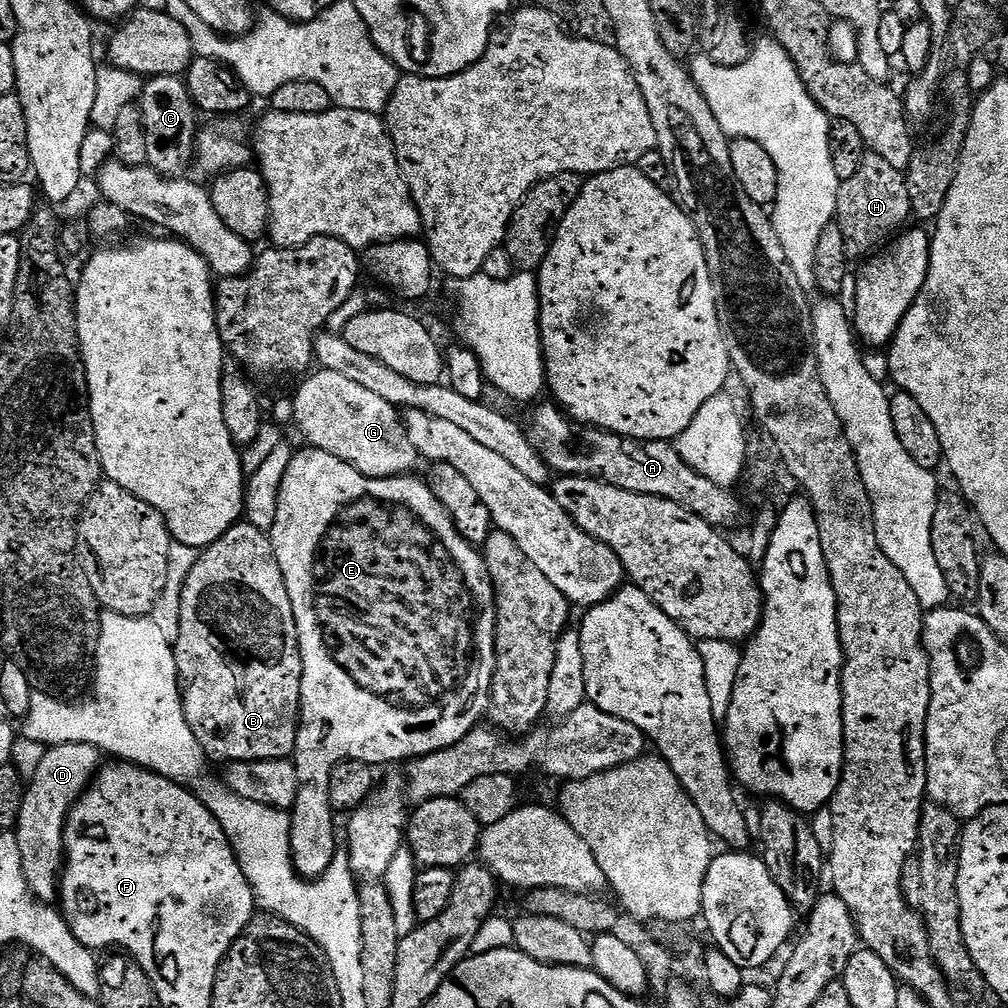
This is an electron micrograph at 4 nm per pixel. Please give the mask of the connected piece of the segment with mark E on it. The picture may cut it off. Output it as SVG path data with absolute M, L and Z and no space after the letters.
M311 446L305 447L305 449L305 452L301 452L300 450L295 453L295 456L290 462L289 469L286 470L285 478L282 479L281 490L278 494L277 518L274 520L274 526L270 535L272 545L274 546L274 554L278 558L278 566L284 575L286 590L290 594L290 606L294 610L294 622L296 623L298 642L300 643L300 657L302 658L302 666L304 667L302 670L302 694L300 695L300 729L296 735L296 750L294 753L294 763L298 770L300 790L298 792L298 798L290 810L292 817L290 846L293 849L292 861L296 867L297 875L305 878L315 878L323 875L338 851L338 845L336 845L336 824L332 821L334 812L330 807L330 774L336 764L340 764L344 760L365 760L367 764L373 766L392 764L395 760L411 762L421 756L429 756L432 752L446 750L450 746L462 742L462 738L466 738L466 734L470 734L473 728L477 727L477 725L483 721L480 719L485 719L488 711L488 703L492 701L492 683L494 682L494 670L496 669L496 595L494 594L492 579L488 573L488 567L484 561L481 549L477 547L477 545L466 542L466 538L462 538L462 534L458 534L458 530L454 526L454 522L450 518L446 506L442 506L442 502L438 502L438 498L434 496L432 489L428 487L423 479L415 480L417 477L412 474L407 476L391 476L390 478L370 478L366 474L354 470L354 466L350 466L346 462L334 458L334 454L326 454L322 450Z

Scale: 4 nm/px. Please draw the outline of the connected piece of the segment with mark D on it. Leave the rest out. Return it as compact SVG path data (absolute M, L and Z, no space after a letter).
M53 744L27 781L14 833L22 856L22 874L26 874L26 882L39 901L57 899L58 877L64 870L64 827L72 808L100 771L100 759L100 749L89 744Z

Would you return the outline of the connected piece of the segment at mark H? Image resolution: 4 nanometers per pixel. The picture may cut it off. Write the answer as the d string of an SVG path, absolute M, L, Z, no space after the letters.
M865 151L862 166L858 166L854 178L841 183L836 203L834 222L846 238L849 257L871 257L877 250L883 249L909 223L907 220L910 220L911 216L912 207L905 173L894 170L894 166L886 162L886 158Z

